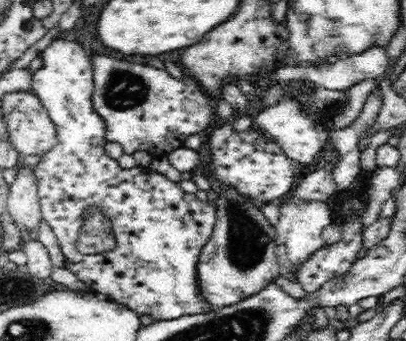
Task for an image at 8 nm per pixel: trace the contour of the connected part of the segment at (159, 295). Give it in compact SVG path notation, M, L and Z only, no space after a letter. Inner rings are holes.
M56 38L40 57L43 65L32 72L32 93L41 101L49 118L55 124L58 143L41 157L39 163L33 167L33 174L37 178L35 182L40 197L42 219L49 224L57 237L61 251L65 255L65 267L81 282L87 284L89 291L121 303L138 314L149 315L154 321L214 311L213 305L203 298L197 278L199 255L210 240L217 223L214 204L199 200L195 194L185 193L177 182L165 178L149 166L123 169L117 160L106 155L105 122L95 112L92 101L94 91L92 61L77 41ZM90 207L97 207L109 218L116 246L103 253L85 255L77 251L75 245L78 233L82 229L84 214Z

